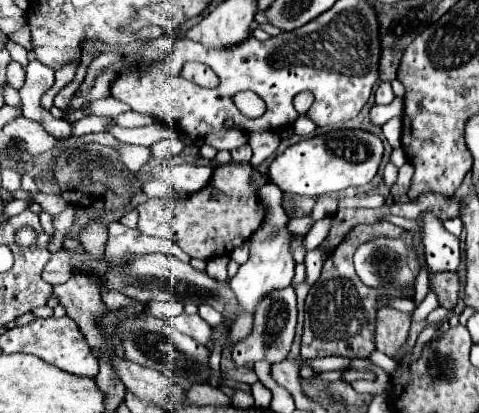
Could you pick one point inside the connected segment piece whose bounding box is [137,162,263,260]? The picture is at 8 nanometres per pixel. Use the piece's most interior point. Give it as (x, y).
(212, 222)

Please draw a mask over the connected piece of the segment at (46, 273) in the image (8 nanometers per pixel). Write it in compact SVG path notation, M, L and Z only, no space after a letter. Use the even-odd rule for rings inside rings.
M63 250L55 252L55 254L51 256L51 260L47 262L47 266L43 268L43 274L41 274L41 276L43 276L43 280L49 282L51 286L67 282L67 280L71 278L71 264L69 264L67 254L65 254Z

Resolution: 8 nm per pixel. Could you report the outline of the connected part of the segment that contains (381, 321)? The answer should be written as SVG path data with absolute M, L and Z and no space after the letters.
M389 306L379 308L375 336L373 336L375 348L387 356L393 356L407 340L411 316L411 312L399 312Z

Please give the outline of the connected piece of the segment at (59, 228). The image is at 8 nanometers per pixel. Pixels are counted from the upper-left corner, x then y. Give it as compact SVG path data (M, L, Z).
M69 204L69 208L65 208L65 212L61 212L61 214L57 214L57 216L53 218L55 234L53 234L51 242L49 242L49 250L51 250L51 252L59 250L59 246L61 246L63 240L65 240L65 236L71 232L71 226L73 226L73 220L75 220L73 216L75 216L75 206Z

